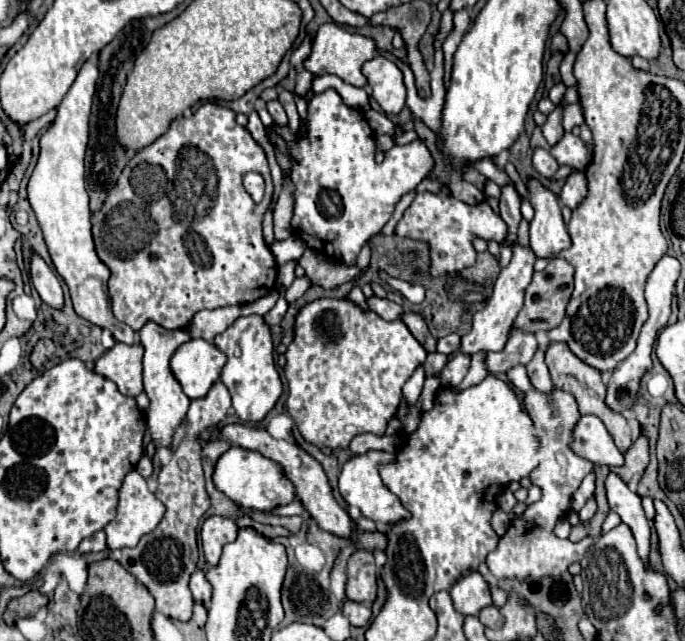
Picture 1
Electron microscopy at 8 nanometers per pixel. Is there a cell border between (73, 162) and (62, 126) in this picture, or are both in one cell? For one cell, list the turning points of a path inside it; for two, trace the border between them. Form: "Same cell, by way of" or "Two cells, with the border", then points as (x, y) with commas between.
Same cell, by way of (62, 138)

